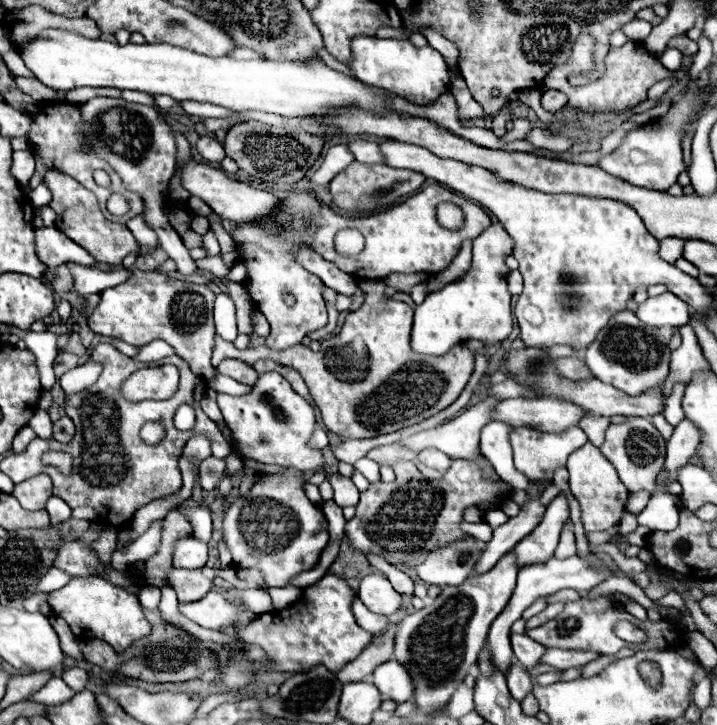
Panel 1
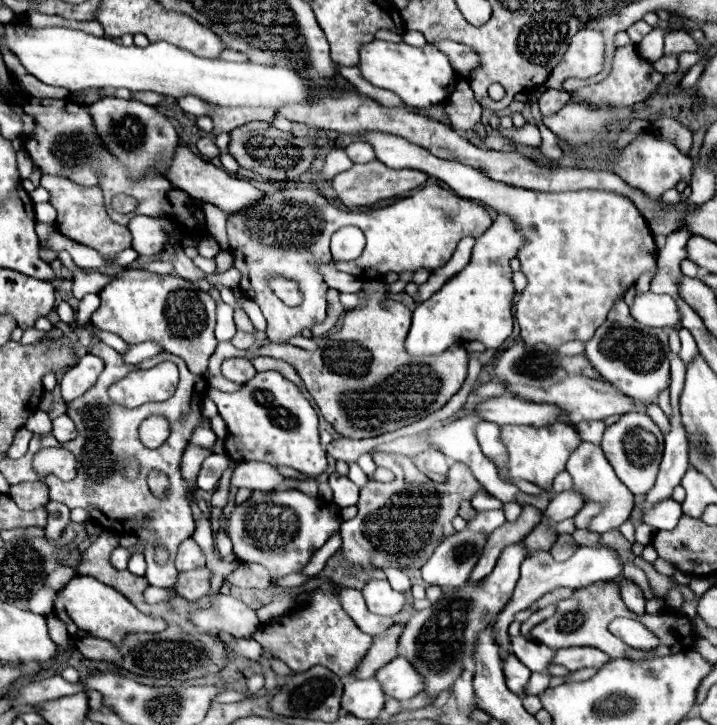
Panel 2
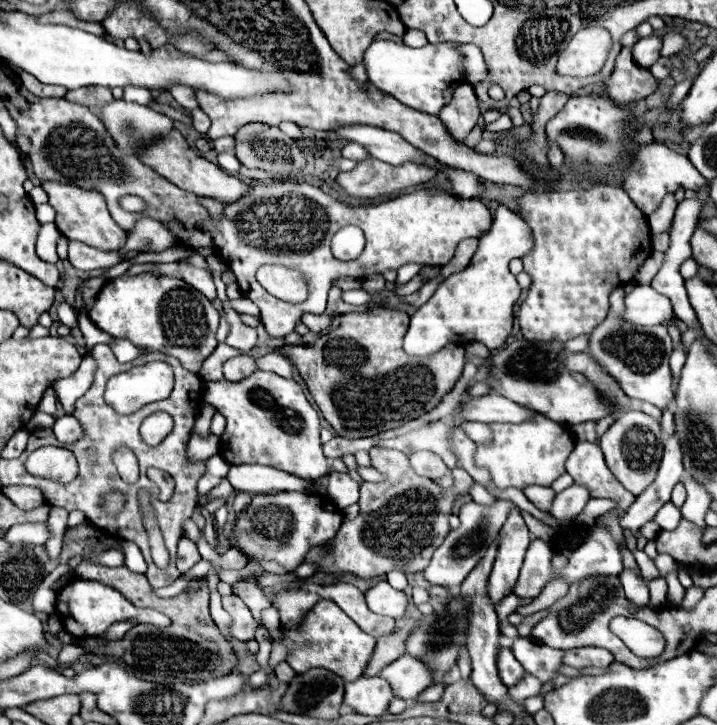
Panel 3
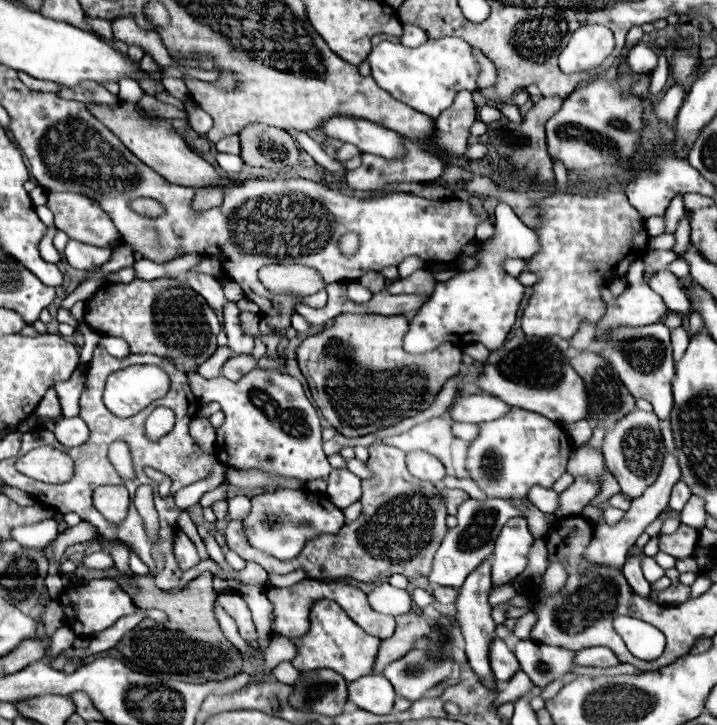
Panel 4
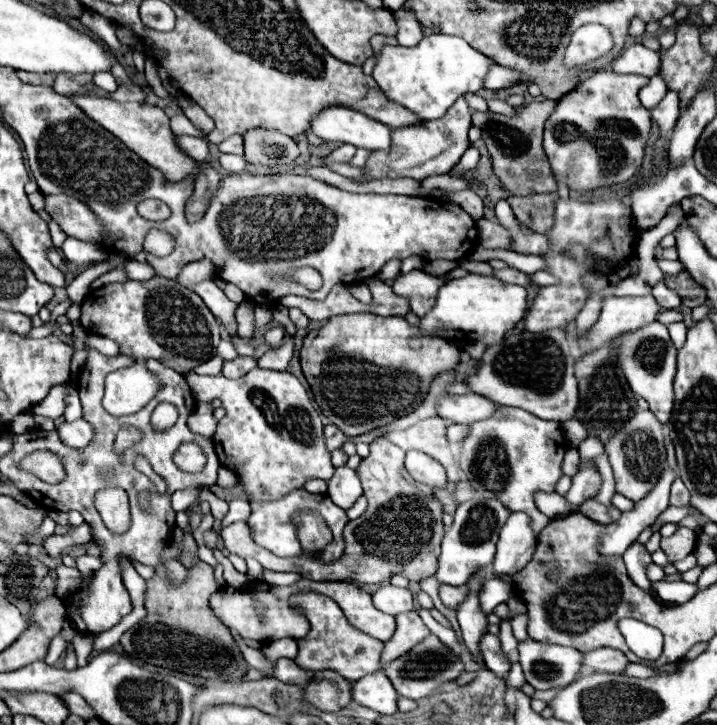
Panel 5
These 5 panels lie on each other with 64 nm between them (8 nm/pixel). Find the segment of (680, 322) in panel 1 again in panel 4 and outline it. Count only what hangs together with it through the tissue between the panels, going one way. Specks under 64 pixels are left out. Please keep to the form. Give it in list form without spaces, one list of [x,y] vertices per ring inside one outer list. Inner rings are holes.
[[[641,259],[633,262],[626,276],[631,285],[626,288],[622,296],[616,300],[610,292],[604,292],[606,314],[600,320],[600,328],[614,328],[614,326],[648,326],[660,322],[670,310],[666,308],[664,300],[643,282],[644,264]]]

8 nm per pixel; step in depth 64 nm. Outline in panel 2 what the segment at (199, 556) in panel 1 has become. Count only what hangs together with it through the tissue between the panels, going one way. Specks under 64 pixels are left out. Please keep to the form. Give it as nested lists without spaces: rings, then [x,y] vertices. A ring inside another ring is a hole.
[[[192,538],[184,540],[176,554],[176,568],[192,570],[192,568],[200,568],[204,564],[206,564],[206,556],[204,556],[202,548]]]

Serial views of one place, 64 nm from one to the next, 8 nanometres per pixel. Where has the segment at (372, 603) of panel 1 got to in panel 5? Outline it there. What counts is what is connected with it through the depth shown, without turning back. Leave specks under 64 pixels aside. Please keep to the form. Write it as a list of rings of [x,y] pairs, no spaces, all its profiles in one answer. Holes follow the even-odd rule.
[[[386,584],[382,588],[378,588],[372,594],[372,602],[378,610],[398,616],[402,612],[410,612],[414,610],[414,596],[410,594],[408,588],[398,588],[392,584]]]

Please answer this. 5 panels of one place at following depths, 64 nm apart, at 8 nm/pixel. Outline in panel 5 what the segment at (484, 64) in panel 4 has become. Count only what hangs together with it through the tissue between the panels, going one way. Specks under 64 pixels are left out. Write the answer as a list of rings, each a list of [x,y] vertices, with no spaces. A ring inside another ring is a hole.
[[[492,64],[488,68],[488,74],[486,74],[486,80],[484,80],[484,88],[490,88],[490,90],[500,90],[500,88],[508,88],[508,86],[514,86],[518,82],[518,76],[498,64]]]

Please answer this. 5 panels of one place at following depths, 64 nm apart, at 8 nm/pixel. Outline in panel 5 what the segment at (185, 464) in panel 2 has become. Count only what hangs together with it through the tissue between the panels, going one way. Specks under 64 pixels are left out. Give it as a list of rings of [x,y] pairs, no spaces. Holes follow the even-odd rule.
[[[198,402],[196,410],[188,418],[188,428],[194,434],[200,434],[204,438],[212,438],[216,430],[216,420],[212,418],[212,406],[210,402]]]

